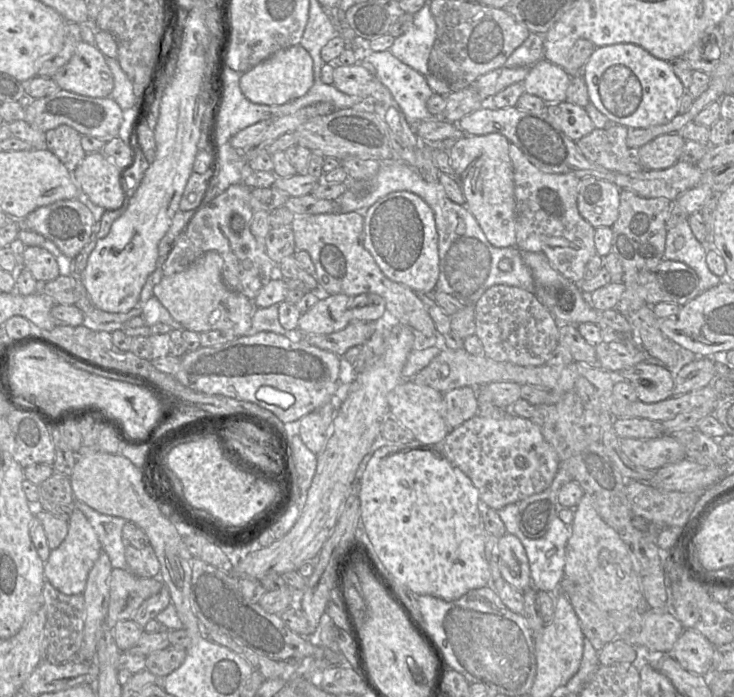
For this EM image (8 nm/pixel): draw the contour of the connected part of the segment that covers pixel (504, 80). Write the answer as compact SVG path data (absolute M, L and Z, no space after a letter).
M505 66L480 76L471 86L482 98L493 97L514 83L522 83L529 73L528 67L507 68Z

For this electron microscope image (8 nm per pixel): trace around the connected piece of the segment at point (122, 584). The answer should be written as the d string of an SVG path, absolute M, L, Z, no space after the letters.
M113 568L109 578L110 600L106 616L106 625L113 629L117 622L132 619L135 611L149 597L157 594L163 582L157 578L138 577L129 570Z

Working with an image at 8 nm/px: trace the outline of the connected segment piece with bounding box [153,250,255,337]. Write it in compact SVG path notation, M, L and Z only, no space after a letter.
M214 250L207 251L187 269L163 277L154 286L154 296L170 315L185 329L203 333L211 330L232 331L235 336L246 336L251 328L255 306L253 301L226 286L222 279L223 259Z

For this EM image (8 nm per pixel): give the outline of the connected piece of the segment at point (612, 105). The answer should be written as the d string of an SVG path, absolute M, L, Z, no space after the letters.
M632 43L596 47L582 70L590 102L611 122L629 129L649 128L669 123L679 114L679 105L686 92L668 61L658 59Z

